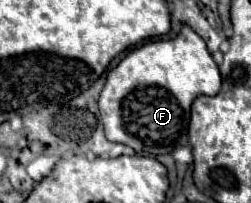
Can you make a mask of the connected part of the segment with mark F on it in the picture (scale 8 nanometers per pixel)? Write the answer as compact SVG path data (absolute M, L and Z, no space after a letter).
M183 27L175 39L147 41L141 47L129 51L121 63L107 75L107 83L99 95L99 113L105 125L105 137L115 143L129 145L139 155L165 155L173 149L187 145L187 127L191 103L199 95L217 95L221 89L219 67L205 47L205 41L191 29Z

